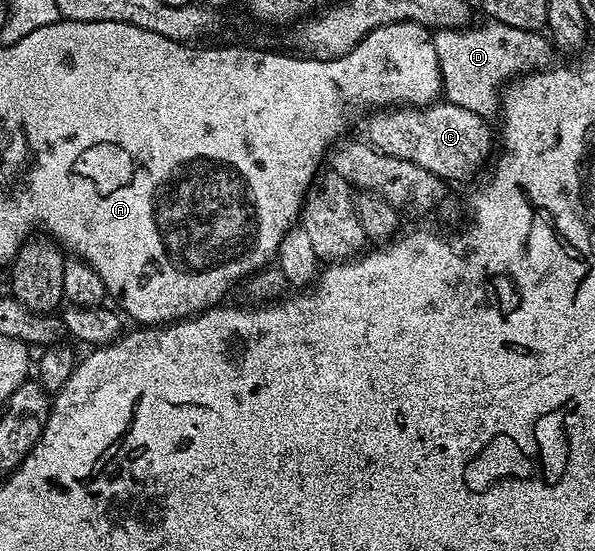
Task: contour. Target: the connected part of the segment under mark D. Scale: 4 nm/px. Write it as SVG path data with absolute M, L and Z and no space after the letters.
M494 20L464 29L438 29L433 35L434 49L441 68L444 97L450 104L472 110L484 118L498 113L501 85L530 72L542 71L552 60L552 45L540 31L520 30Z

